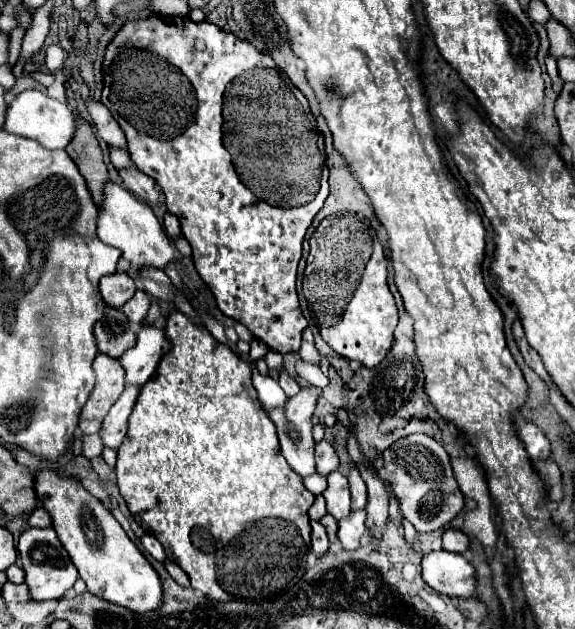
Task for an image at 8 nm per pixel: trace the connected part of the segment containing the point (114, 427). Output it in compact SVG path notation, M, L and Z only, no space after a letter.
M129 386L129 388L123 390L119 400L111 406L111 410L105 416L103 426L99 430L103 446L113 448L113 450L117 450L121 446L121 442L123 442L123 438L127 434L127 418L129 418L131 408L133 408L133 404L137 400L137 394L139 394L139 388Z

